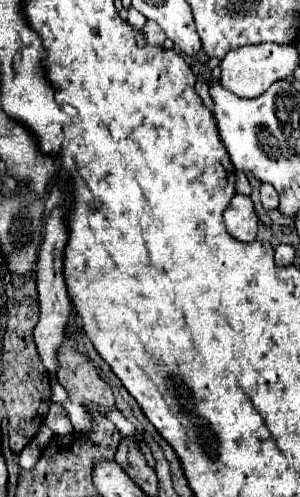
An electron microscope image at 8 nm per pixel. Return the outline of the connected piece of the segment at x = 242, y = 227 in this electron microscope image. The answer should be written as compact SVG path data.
M235 193L235 197L231 199L231 203L227 205L227 209L223 213L223 219L225 219L227 231L231 237L235 237L237 241L243 241L243 243L255 241L259 219L255 215L253 201L249 195Z

